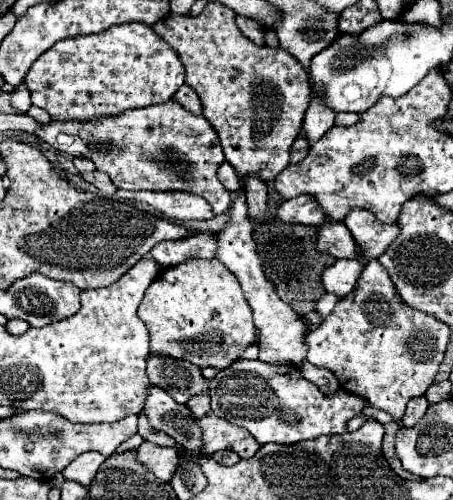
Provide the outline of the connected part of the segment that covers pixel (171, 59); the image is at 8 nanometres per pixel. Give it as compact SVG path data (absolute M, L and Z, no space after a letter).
M143 23L115 25L97 35L57 41L25 75L25 85L31 93L33 105L45 109L55 121L97 121L101 117L115 117L127 109L165 103L183 83L185 69L179 57L151 27Z

